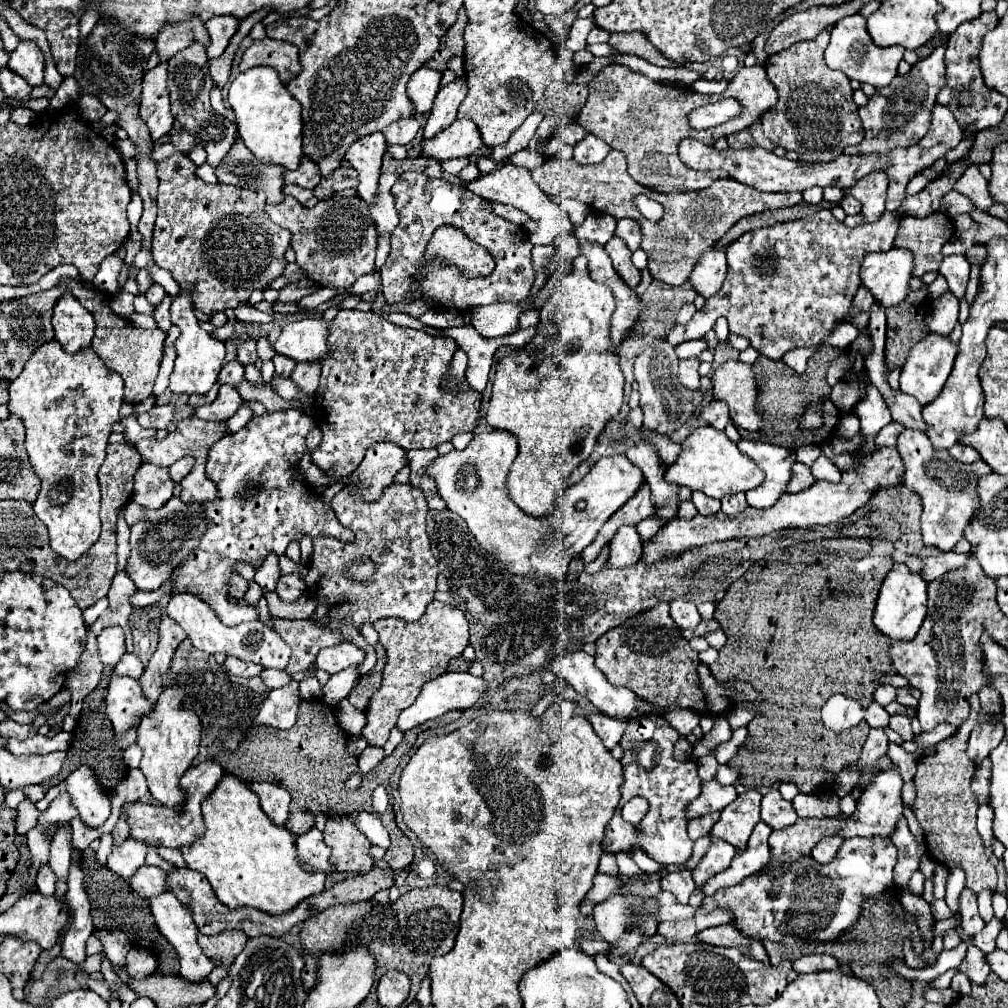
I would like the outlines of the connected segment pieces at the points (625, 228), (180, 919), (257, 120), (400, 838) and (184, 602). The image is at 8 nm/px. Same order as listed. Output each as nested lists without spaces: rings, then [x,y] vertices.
[[[621,218],[621,220],[617,222],[615,234],[619,234],[619,236],[627,242],[629,250],[637,250],[639,244],[641,244],[641,226],[639,226],[639,222],[633,220],[633,218]]]
[[[165,892],[161,896],[151,898],[151,912],[157,920],[159,932],[175,946],[179,960],[181,960],[181,978],[185,978],[187,982],[205,982],[211,974],[211,970],[215,968],[215,964],[209,958],[203,958],[203,952],[199,950],[197,944],[197,930],[195,930],[195,922],[191,918],[191,912],[187,908],[183,908],[183,904],[173,896],[173,892]]]
[[[257,66],[241,72],[229,86],[229,104],[235,112],[239,136],[253,156],[263,164],[279,164],[295,170],[303,158],[302,106],[289,94],[271,66]]]
[[[387,810],[385,814],[379,814],[379,818],[381,818],[383,826],[389,830],[389,836],[391,836],[391,846],[385,854],[385,862],[393,870],[403,870],[403,868],[411,866],[413,864],[413,846],[407,840],[407,836],[397,828],[393,810]]]
[[[191,594],[171,596],[171,602],[167,606],[167,614],[187,632],[187,638],[191,640],[191,644],[197,650],[203,650],[207,654],[223,652],[223,654],[235,656],[239,660],[255,662],[255,664],[261,664],[265,668],[277,668],[277,670],[285,670],[285,666],[291,658],[291,648],[281,640],[281,636],[275,630],[263,626],[259,620],[243,622],[243,624],[229,628],[229,626],[221,624],[221,620],[217,620],[215,612],[203,600],[191,596]]]

